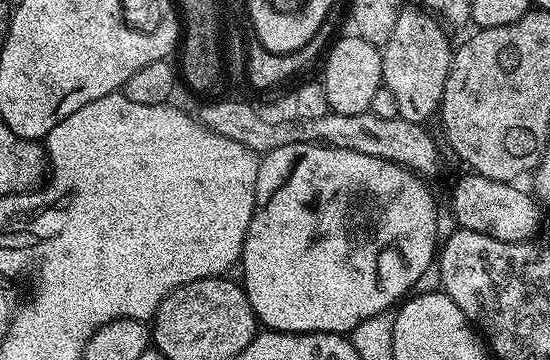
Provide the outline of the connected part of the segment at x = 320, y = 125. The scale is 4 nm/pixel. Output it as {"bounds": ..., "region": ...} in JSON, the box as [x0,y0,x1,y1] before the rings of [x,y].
{"bounds":[197,101,438,179],"region":[[[210,101],[199,113],[197,120],[205,129],[211,129],[224,139],[232,139],[255,155],[265,155],[281,145],[292,145],[295,141],[309,141],[328,145],[332,149],[347,149],[360,155],[372,155],[409,169],[422,179],[429,179],[438,169],[438,145],[430,138],[425,124],[408,123],[403,117],[380,119],[372,112],[356,115],[340,115],[329,112],[324,119],[312,119],[294,124],[273,125],[257,115],[255,106],[246,101]]]}

